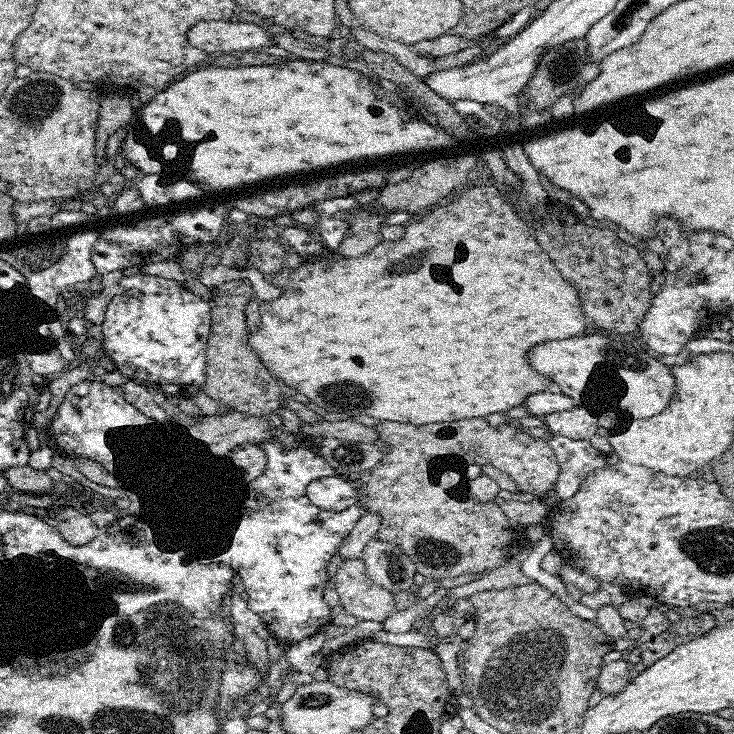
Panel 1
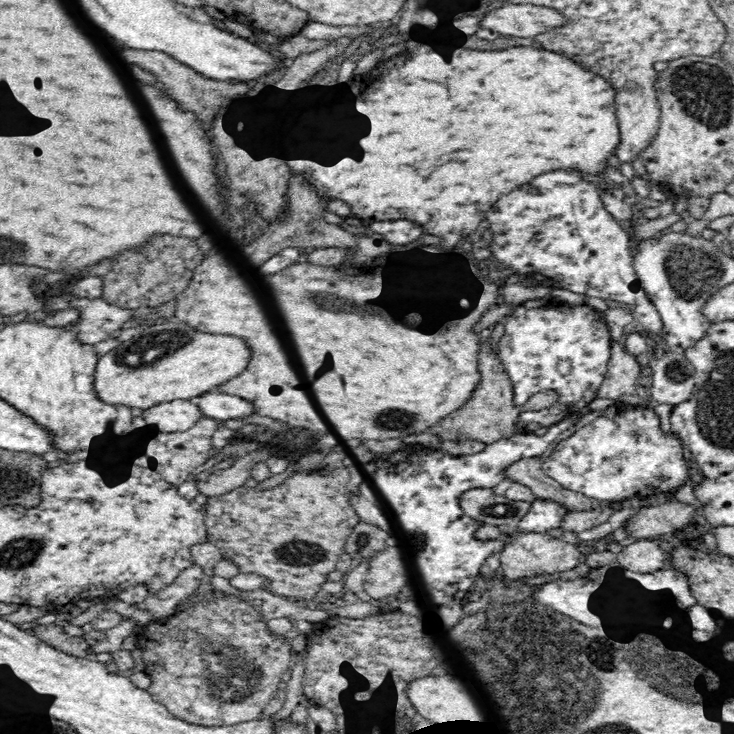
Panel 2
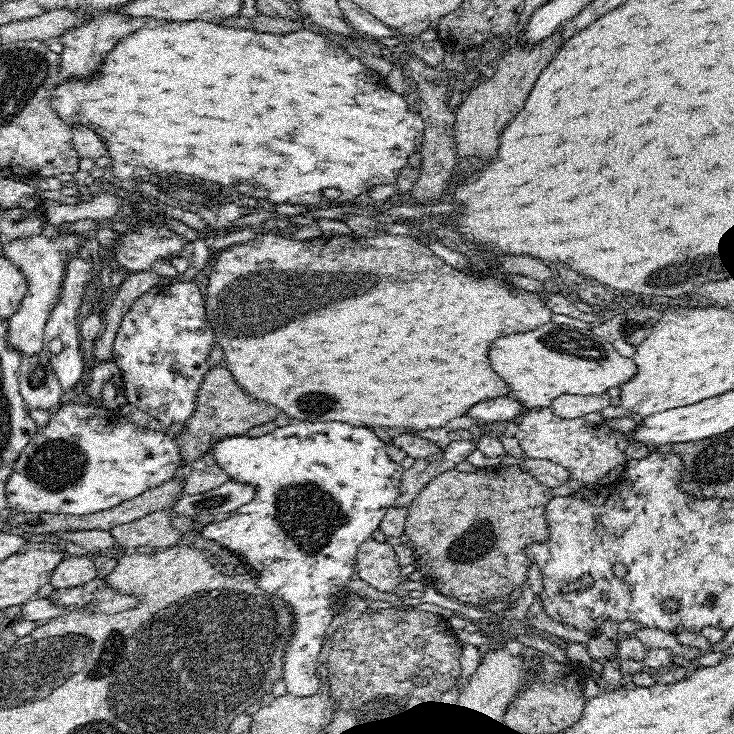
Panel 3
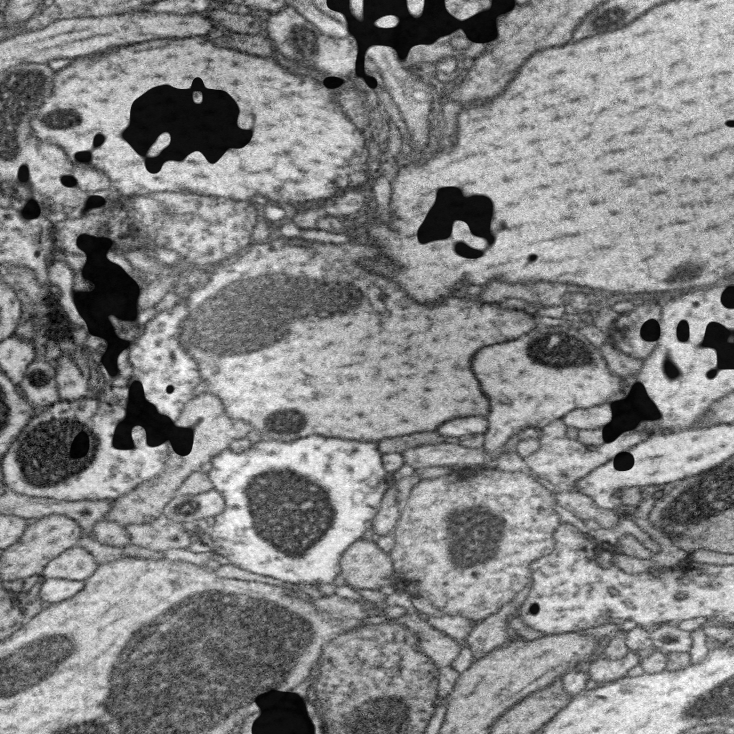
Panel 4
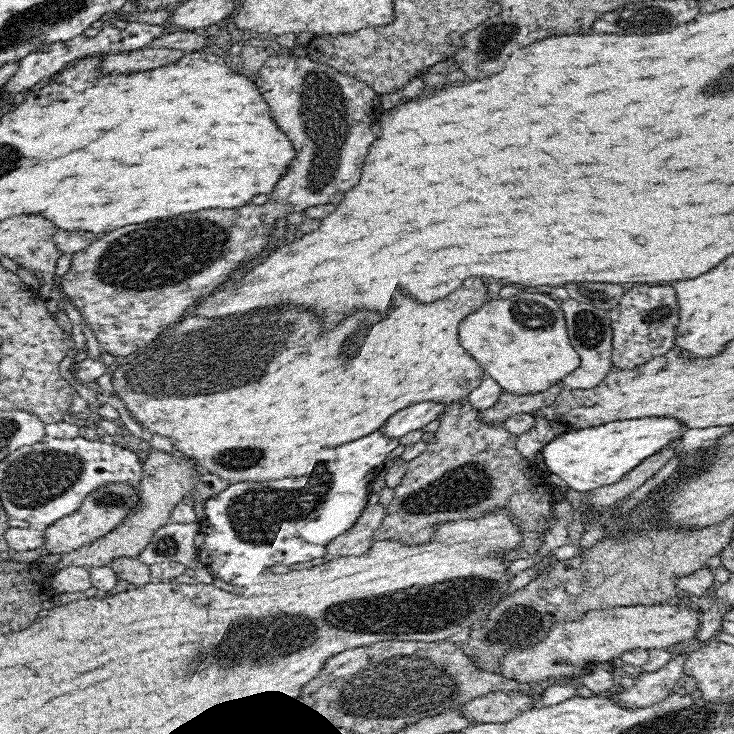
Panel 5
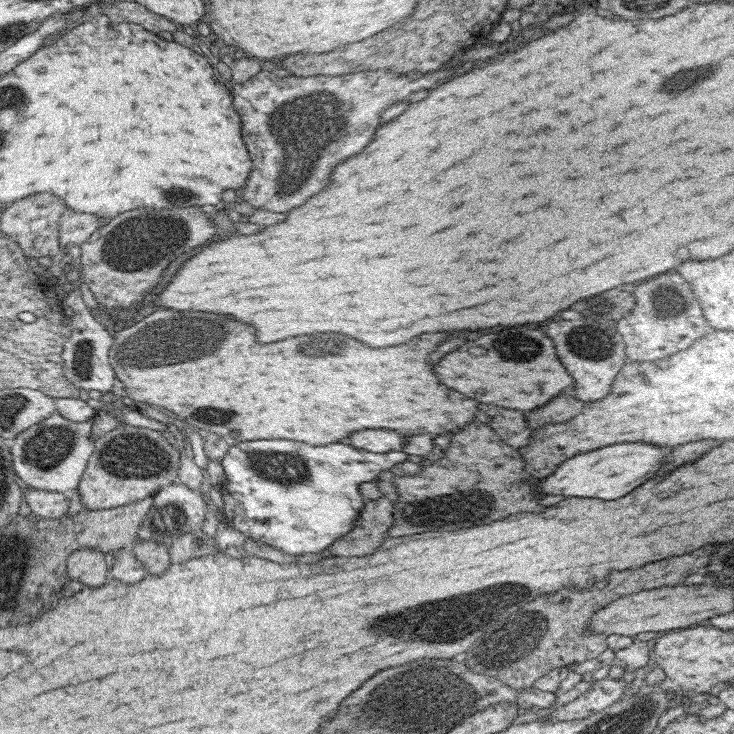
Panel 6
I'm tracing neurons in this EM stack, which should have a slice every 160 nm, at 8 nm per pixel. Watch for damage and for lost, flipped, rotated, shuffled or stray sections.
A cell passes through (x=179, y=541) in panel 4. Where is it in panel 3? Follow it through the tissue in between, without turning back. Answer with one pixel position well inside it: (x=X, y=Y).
(x=153, y=529)

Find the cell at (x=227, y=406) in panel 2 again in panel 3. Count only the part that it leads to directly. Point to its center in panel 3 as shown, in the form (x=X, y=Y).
(x=504, y=411)

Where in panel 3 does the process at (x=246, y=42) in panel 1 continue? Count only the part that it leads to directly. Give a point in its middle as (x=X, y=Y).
(x=193, y=4)

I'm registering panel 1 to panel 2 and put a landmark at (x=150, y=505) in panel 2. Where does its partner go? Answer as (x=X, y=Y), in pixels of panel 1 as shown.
(x=592, y=510)

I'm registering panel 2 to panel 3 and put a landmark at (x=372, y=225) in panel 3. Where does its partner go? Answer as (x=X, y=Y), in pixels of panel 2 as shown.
(x=350, y=247)

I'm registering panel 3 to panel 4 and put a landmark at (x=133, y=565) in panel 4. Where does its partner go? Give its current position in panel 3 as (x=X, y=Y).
(x=133, y=574)

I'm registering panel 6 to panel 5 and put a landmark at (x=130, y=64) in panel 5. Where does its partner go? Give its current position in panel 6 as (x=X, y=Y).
(x=139, y=33)

